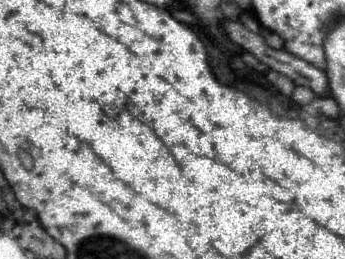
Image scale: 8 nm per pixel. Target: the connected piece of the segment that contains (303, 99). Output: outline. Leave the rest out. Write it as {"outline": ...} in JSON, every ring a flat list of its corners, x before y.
{"outline":[[298,85,298,87,294,89,294,93,292,93,292,99,294,99,298,105,308,105,314,97,316,97,316,93,314,93,312,89,308,89,308,87,302,87,302,85]]}

